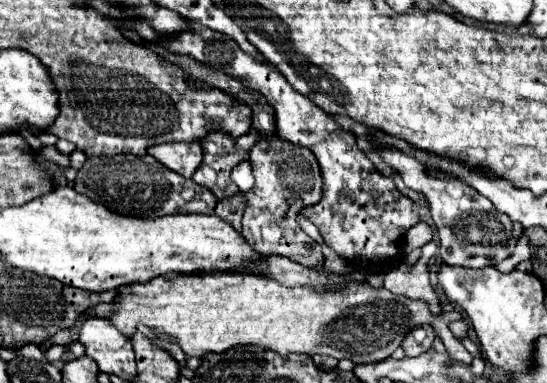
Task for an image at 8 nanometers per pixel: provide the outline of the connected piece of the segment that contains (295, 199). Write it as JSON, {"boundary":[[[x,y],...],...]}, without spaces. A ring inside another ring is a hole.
{"boundary":[[[258,140],[250,150],[250,164],[256,182],[248,192],[244,192],[247,206],[242,218],[242,236],[248,240],[250,246],[256,246],[262,254],[268,256],[284,256],[288,260],[300,262],[300,254],[306,254],[302,266],[314,268],[324,264],[324,252],[318,242],[314,242],[296,222],[298,212],[304,206],[316,204],[322,198],[322,176],[314,154],[308,148],[292,146],[288,142],[288,156],[276,152],[270,140]],[[294,148],[298,152],[294,152]]]}

